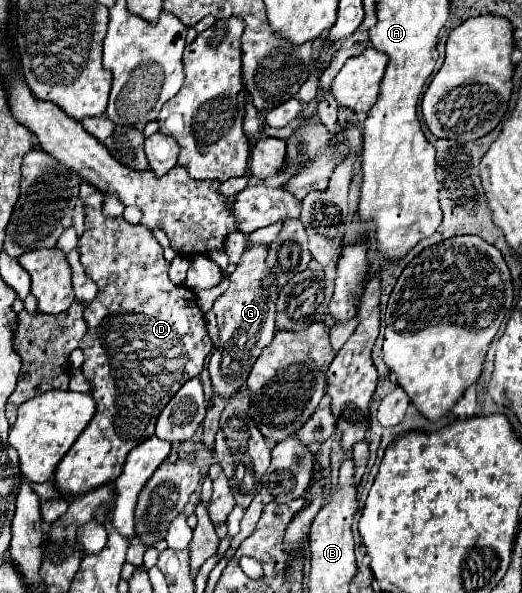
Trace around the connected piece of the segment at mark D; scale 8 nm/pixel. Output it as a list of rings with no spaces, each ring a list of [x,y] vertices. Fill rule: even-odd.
[[[84,180],[80,184],[80,200],[86,204],[86,232],[80,238],[78,248],[80,262],[86,274],[98,286],[96,298],[84,310],[84,322],[88,330],[80,340],[80,348],[86,358],[82,374],[92,386],[90,394],[96,400],[96,414],[56,468],[54,486],[58,492],[70,496],[80,496],[96,490],[108,482],[114,482],[122,474],[128,452],[154,436],[158,414],[190,378],[202,372],[204,360],[214,346],[206,330],[204,314],[196,306],[194,292],[190,288],[174,284],[168,278],[170,264],[164,260],[164,250],[156,242],[154,234],[146,226],[128,224],[122,216],[104,216],[104,194]]]

